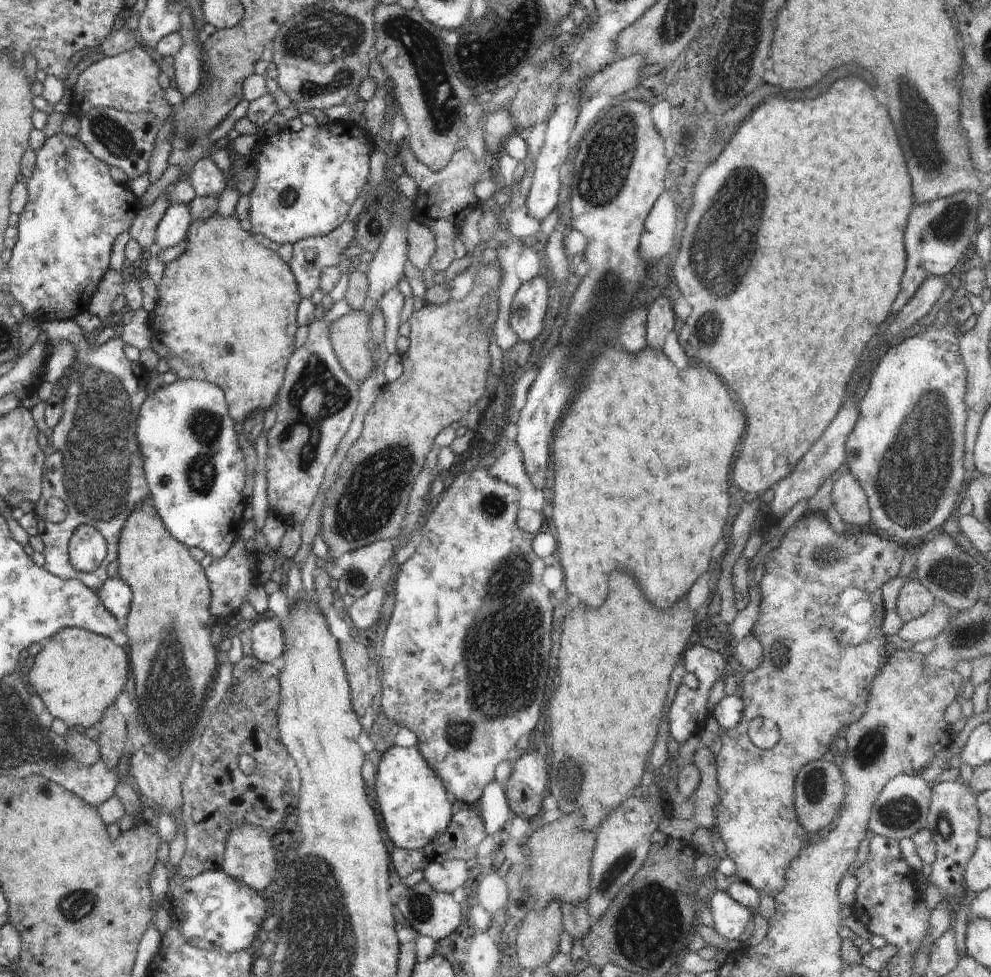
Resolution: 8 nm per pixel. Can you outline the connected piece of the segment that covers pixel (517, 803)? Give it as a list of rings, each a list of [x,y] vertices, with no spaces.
[[[537,752],[524,753],[520,759],[515,760],[514,768],[505,787],[507,801],[514,816],[524,816],[532,818],[532,813],[540,814],[541,802],[548,790],[548,760],[540,756]]]

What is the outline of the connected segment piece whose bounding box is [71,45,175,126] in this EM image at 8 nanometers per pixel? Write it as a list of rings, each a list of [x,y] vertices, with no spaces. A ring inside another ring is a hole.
[[[141,45],[131,50],[115,53],[111,57],[90,64],[74,82],[71,88],[71,106],[73,112],[83,115],[94,107],[112,107],[127,113],[153,112],[160,126],[172,114],[172,107],[164,99],[164,90],[159,85],[160,67]]]

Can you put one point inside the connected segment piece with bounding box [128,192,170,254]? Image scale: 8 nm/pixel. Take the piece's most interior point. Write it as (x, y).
(144, 226)

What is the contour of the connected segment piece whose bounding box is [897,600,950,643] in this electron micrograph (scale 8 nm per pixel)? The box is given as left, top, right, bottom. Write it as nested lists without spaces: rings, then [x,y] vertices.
[[[942,601],[929,608],[922,616],[904,623],[898,635],[906,642],[920,642],[928,638],[937,637],[947,625],[949,606]]]

